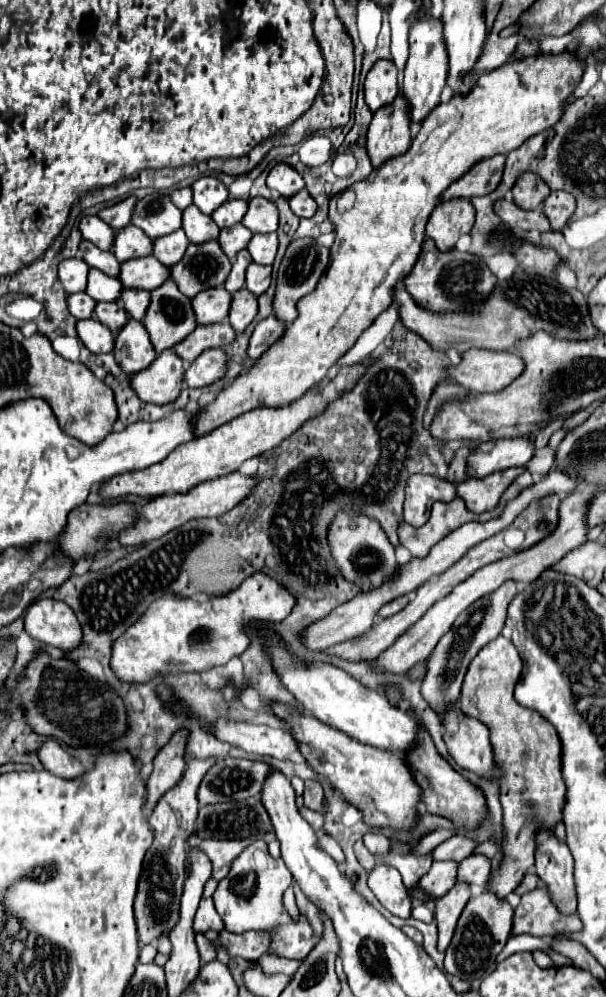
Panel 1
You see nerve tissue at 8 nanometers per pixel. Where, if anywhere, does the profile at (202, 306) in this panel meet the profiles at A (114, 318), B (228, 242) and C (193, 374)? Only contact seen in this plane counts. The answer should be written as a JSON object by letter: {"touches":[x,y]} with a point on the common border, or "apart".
{"A":"apart","B":"apart","C":"apart"}

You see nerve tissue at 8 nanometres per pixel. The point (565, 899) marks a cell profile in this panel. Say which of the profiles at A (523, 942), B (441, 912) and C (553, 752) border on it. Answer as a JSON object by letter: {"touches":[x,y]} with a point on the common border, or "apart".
{"A":"apart","B":"apart","C":{"touches":[537,843]}}

